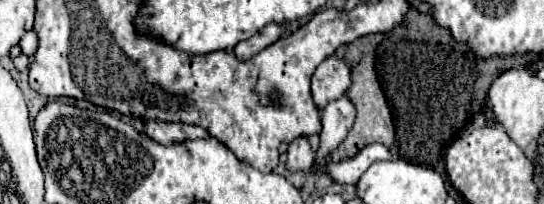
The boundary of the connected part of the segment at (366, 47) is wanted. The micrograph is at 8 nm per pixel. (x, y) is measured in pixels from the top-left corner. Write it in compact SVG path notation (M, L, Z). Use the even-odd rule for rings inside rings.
M374 33L374 35L364 35L358 41L348 45L348 51L344 55L346 63L352 67L352 87L348 89L348 97L356 105L356 121L348 137L330 153L330 161L342 161L342 159L354 157L364 145L370 145L370 143L382 143L386 147L392 147L396 141L392 113L376 75L376 47L382 43L382 39L384 39L382 33Z

